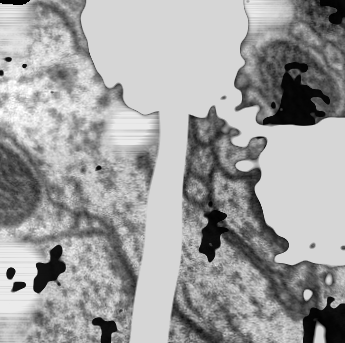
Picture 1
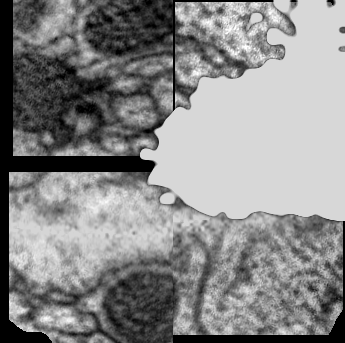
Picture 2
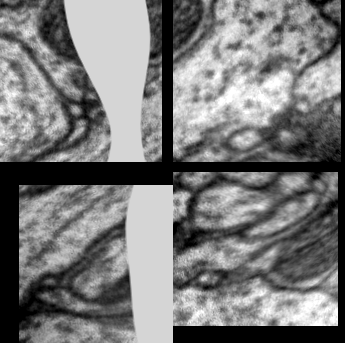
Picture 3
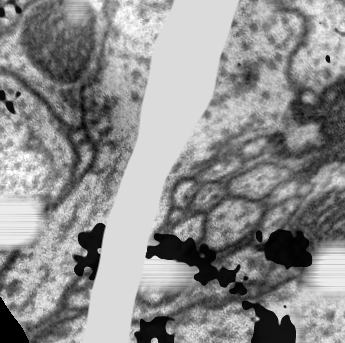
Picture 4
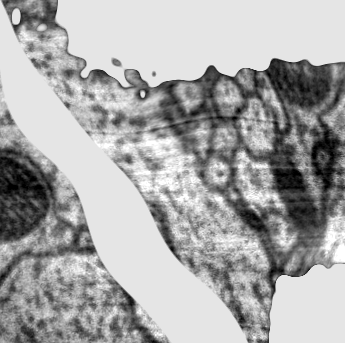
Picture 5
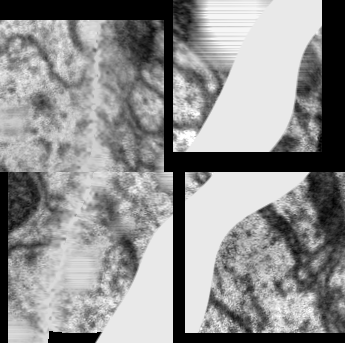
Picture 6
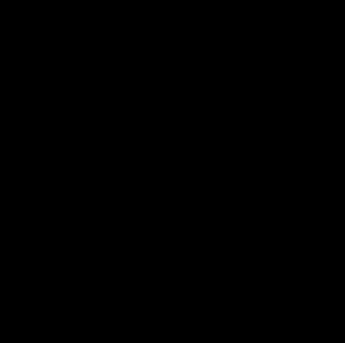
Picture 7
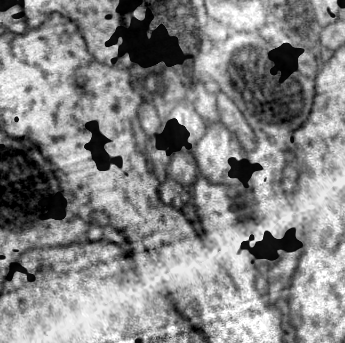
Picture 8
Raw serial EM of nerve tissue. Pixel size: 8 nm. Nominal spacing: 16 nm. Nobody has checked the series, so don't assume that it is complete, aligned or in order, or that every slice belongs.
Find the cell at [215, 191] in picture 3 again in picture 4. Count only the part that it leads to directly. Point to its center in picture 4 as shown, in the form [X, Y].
[231, 219]

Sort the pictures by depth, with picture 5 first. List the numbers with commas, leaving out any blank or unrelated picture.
5, 6, 1, 8, 3, 2, 4

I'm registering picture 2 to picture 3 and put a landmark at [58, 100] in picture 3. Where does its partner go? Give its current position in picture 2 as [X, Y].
[215, 258]

